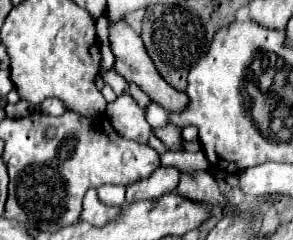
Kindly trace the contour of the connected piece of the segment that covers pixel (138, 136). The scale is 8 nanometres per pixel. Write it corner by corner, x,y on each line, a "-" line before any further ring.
124,93
114,103
108,103
106,115
122,137
146,143
154,147
158,153
168,151
168,147
154,135
148,121
144,121
144,109
136,103
136,99
130,93

